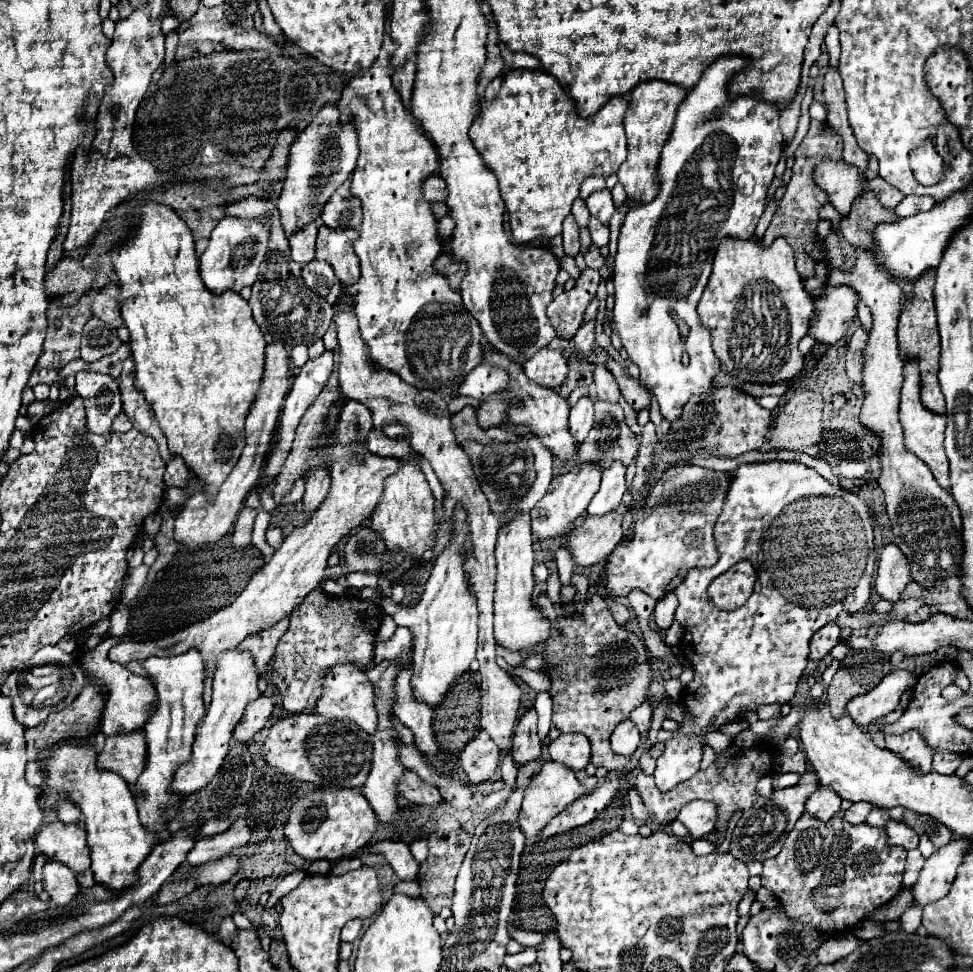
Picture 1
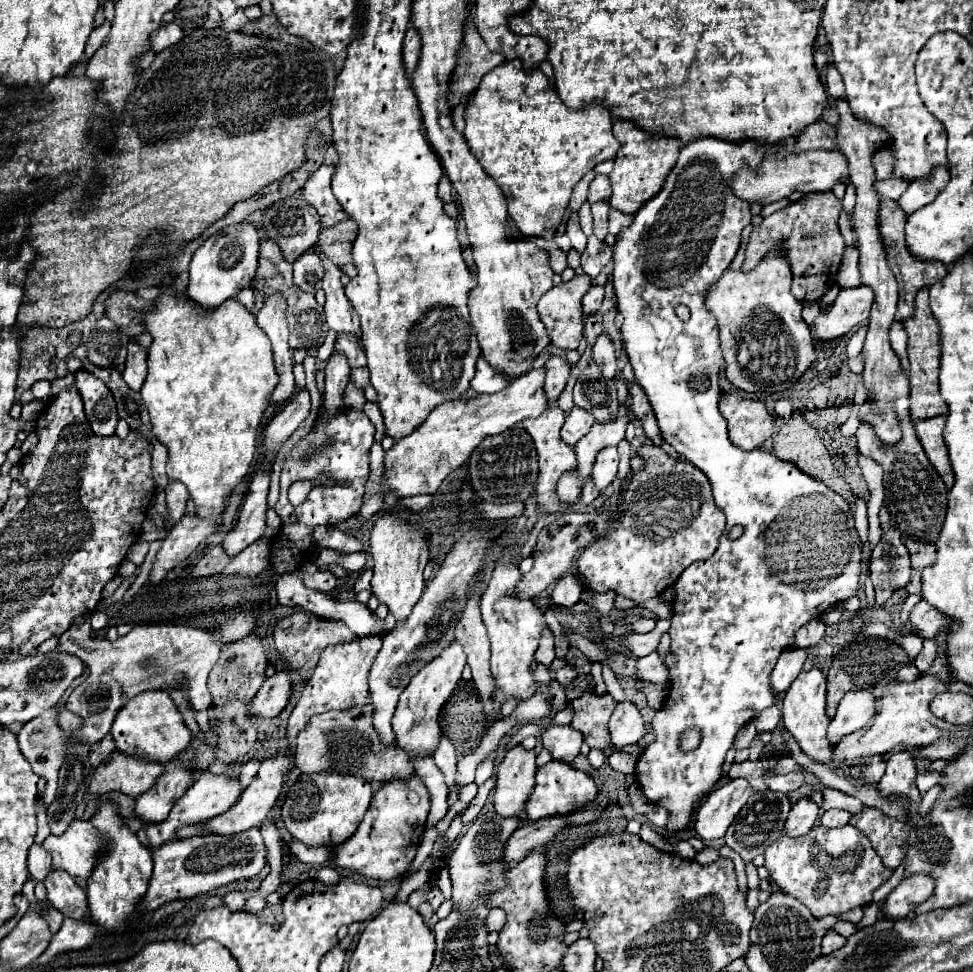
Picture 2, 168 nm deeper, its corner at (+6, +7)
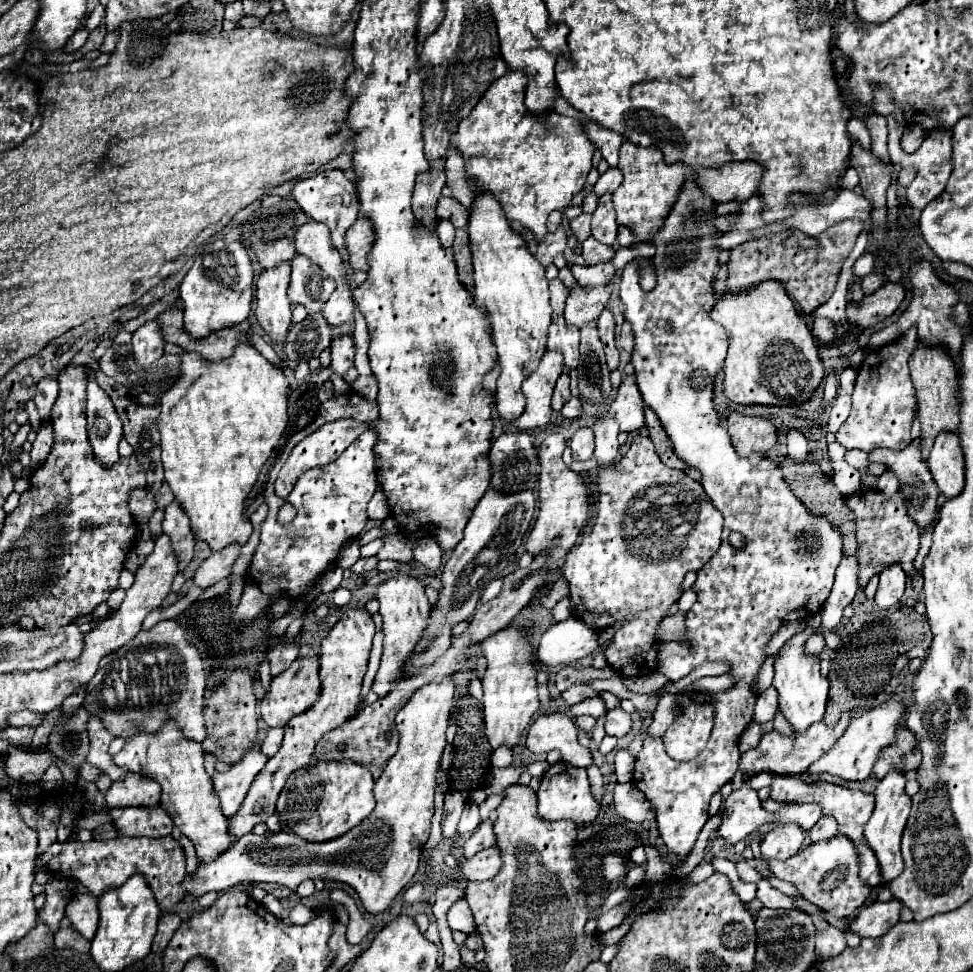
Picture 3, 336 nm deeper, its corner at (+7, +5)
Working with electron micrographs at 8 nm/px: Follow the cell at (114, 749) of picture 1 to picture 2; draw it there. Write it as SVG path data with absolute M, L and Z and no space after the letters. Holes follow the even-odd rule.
M119 750L111 752L107 762L101 762L91 778L89 792L103 796L109 792L123 792L133 798L141 796L155 778L163 772L163 764L155 760L145 760L139 756L129 756Z

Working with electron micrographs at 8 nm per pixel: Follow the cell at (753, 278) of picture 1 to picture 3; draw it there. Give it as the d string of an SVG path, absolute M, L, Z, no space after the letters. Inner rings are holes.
M762 282L756 290L750 290L750 294L728 294L714 304L710 316L722 324L729 338L724 394L732 402L744 406L794 406L810 400L822 384L826 372L814 336L780 282ZM762 332L768 332L766 340Z

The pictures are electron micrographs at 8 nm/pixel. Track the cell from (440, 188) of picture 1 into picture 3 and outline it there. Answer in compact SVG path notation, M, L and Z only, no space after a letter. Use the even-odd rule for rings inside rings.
M442 196L436 212L438 212L440 218L450 220L456 228L466 228L466 224L468 224L468 210L454 198L444 198Z

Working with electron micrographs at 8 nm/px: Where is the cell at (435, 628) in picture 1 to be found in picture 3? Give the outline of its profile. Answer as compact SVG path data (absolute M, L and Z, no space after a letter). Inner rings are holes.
M444 678L440 684L428 684L424 688L420 688L406 704L404 708L398 712L396 716L396 726L400 732L400 744L398 744L398 752L390 758L390 762L386 764L382 776L376 780L374 784L374 796L376 796L376 808L372 810L372 814L362 820L362 824L354 826L352 830L348 830L346 834L342 834L342 838L334 838L330 842L308 842L300 836L296 836L294 832L276 832L270 836L256 836L256 834L246 834L242 836L238 842L234 842L230 846L230 850L226 850L226 854L220 854L218 860L202 866L198 864L198 870L194 876L186 876L186 890L188 894L194 896L202 896L210 890L216 892L224 892L232 886L236 886L238 882L274 882L274 884L282 884L286 888L290 888L292 892L296 892L298 884L304 880L334 880L334 882L344 882L348 886L352 886L360 900L362 906L366 908L366 912L370 914L380 914L384 910L390 908L392 900L398 896L398 892L410 884L412 876L418 870L420 864L420 854L422 854L422 846L426 844L428 836L430 836L430 822L434 816L434 788L436 788L436 770L438 770L438 762L440 756L444 752L446 746L446 726L450 720L450 712L456 708L466 708L469 705L475 705L478 702L472 696L456 698L456 684L450 678Z

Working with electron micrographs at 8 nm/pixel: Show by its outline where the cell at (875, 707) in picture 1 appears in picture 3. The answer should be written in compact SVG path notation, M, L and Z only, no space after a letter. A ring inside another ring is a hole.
M846 712L840 722L834 728L824 726L824 722L814 722L804 734L794 732L792 736L784 736L776 730L762 734L760 742L756 748L746 750L740 756L740 770L744 774L744 778L758 774L758 772L770 772L770 774L778 774L778 776L794 776L794 774L804 774L808 770L808 766L818 760L822 754L826 754L826 750L830 750L830 746L834 746L834 742L844 734L844 730L848 728L850 722L850 712Z

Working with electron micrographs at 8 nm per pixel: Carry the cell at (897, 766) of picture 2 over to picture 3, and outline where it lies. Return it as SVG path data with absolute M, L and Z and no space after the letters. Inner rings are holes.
M894 770L880 780L880 784L878 784L878 788L874 792L876 810L874 810L874 814L868 820L866 830L864 830L864 838L866 838L868 846L874 850L876 858L878 858L882 884L892 882L904 870L904 862L902 862L902 856L900 856L900 838L902 838L902 830L906 826L906 820L908 820L908 814L910 814L910 808L912 808L912 800L904 792L904 784L906 784L904 774L902 772L894 772Z

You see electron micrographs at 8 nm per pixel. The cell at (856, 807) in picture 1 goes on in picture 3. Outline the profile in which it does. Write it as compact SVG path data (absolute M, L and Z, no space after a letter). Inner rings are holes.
M822 816L808 832L808 838L810 838L810 842L820 842L820 840L828 840L836 834L838 834L838 824L834 822L834 818Z

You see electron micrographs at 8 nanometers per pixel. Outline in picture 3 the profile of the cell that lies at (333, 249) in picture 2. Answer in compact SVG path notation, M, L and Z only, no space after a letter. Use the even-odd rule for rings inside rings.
M358 218L356 224L346 232L346 248L350 254L350 264L356 270L368 272L368 252L374 246L374 228L368 218Z

